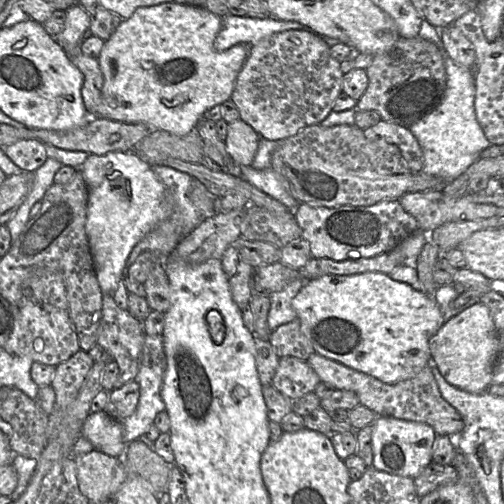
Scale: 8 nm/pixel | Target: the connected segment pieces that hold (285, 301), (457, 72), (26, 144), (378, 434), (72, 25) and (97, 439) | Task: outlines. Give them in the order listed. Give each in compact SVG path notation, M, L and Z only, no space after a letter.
M300 276L292 280L281 291L273 292L269 296L271 307L268 314L268 325L271 330L297 318L292 301L308 280L310 279Z
M423 19L423 21L422 21L422 23L421 23L421 28L420 28L419 33L418 33L417 36L433 42L433 43L436 44L441 50L443 50L443 52L444 52L445 69L446 69L446 74L447 74L447 87L446 87L446 90L445 90L444 98L443 98L442 102L440 103L440 105L439 105L435 110L433 110L430 114L428 114L427 116L423 117L423 118L420 119L419 121L413 123L413 124L410 125L408 128L409 128L410 131L416 136L416 138L418 139L418 141L419 141L419 143L420 143L420 145L421 145L421 147L422 147L423 155L424 155L423 172L426 173L426 174L428 174L428 175L435 176L435 177L437 177L437 178L439 178L439 179L441 179L441 180L450 181L450 180L458 177L458 176L459 176L460 174L462 174L463 172L465 172L466 169L467 169L471 164L473 164L474 162L476 162L476 161L480 158L481 152L482 152L484 149L486 149L487 147L489 147L489 146L491 145L491 143L489 142L489 140L488 140L487 137L485 136L484 131L483 131L482 127L480 126L480 124L479 124L479 122L478 122L478 120L477 120L477 116L476 116L476 112L475 112L475 79L474 79L474 70L460 65L459 63L455 62L451 57L449 57L447 54L445 54L445 51L444 51L444 49L443 49L443 45L442 45L442 41L441 41L441 38L440 38L440 34L439 34L439 29L438 29L436 26L433 26L433 25L432 25L431 23L429 23L427 20Z
M21 139L1 149L24 172L36 171L48 159L45 144L38 139Z
M377 416L373 423L372 467L392 475L416 478L432 461L437 436L435 430L426 423Z
M78 4L70 6L65 12L66 20L63 31L52 37L71 57L81 53L79 47L82 41L92 35L88 33L90 18L88 13Z
M104 411L91 412L81 429L81 437L87 439L94 449L115 458L120 456L126 445L123 435L122 421Z

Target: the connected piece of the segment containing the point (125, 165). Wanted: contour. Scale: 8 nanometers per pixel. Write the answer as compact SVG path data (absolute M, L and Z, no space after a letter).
M133 151L88 154L79 170L88 189L86 235L102 293L112 295L121 281L132 249L164 218L166 189L152 166Z

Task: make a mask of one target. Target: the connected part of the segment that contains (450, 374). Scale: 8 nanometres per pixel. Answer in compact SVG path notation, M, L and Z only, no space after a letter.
M478 302L444 322L429 341L431 360L441 375L454 387L482 394L492 381L498 354L497 331L489 309Z

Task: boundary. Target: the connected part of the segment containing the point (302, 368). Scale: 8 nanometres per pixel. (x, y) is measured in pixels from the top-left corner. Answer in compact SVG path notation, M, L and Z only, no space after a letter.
M293 356L280 357L272 385L292 400L314 391L321 383L307 360Z

